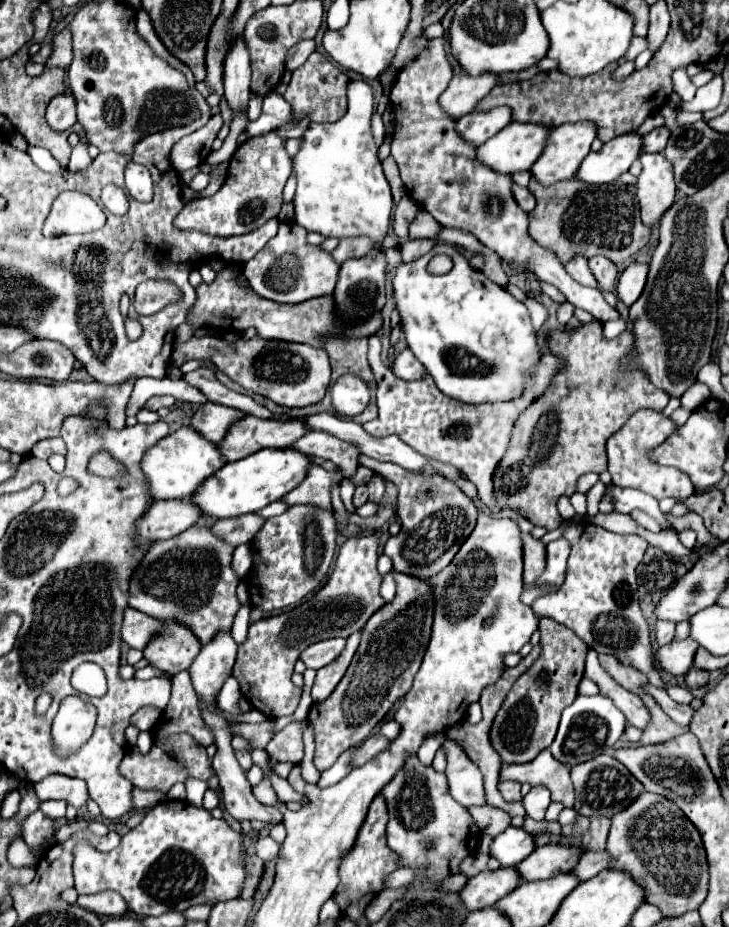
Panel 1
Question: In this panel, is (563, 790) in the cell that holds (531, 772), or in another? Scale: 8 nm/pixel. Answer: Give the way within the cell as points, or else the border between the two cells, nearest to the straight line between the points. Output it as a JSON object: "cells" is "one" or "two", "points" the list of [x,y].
{"cells":"one","points":[[547,779]]}

